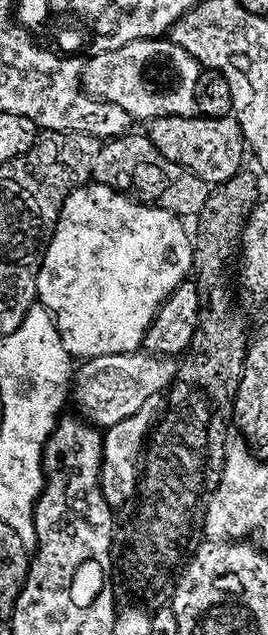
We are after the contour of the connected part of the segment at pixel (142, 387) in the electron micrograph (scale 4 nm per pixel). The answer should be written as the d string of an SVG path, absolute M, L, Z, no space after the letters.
M138 351L135 353L112 353L99 355L82 360L76 366L71 378L71 401L77 404L76 412L89 424L100 427L102 430L110 429L115 423L127 419L127 415L135 415L147 399L164 394L173 384L177 376L178 362L171 357L156 357L154 353Z

